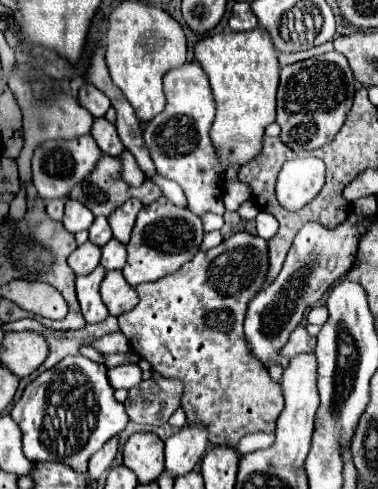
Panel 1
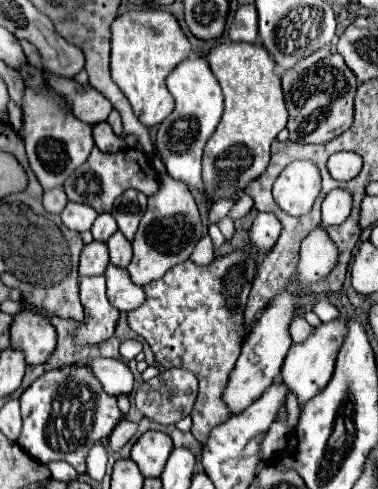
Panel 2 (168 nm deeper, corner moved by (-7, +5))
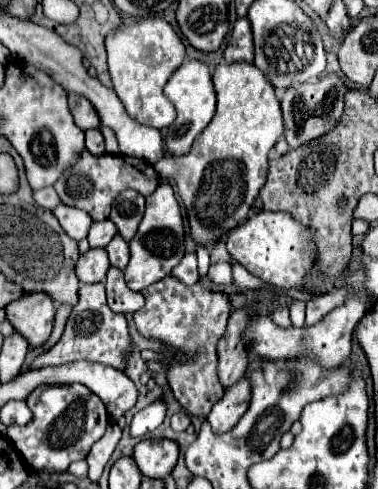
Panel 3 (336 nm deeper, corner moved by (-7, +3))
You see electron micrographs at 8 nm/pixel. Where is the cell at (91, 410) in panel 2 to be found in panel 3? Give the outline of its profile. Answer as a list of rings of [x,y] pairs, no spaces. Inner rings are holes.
[[[67,386],[35,388],[27,398],[27,406],[33,412],[33,420],[25,426],[7,427],[5,438],[21,452],[23,460],[39,472],[65,472],[71,462],[87,458],[91,446],[105,434],[109,424],[109,414],[99,396],[91,394],[89,400],[83,400]]]

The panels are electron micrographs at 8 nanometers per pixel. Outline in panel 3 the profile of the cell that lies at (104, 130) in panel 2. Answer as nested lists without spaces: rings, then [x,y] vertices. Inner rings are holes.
[[[85,130],[85,148],[95,156],[101,156],[105,152],[105,142],[99,130]]]

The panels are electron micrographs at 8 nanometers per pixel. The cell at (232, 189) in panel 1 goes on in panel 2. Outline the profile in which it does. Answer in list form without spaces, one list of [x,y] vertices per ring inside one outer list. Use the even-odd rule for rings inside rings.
[[[243,194],[239,200],[237,200],[237,204],[231,208],[231,212],[229,212],[229,216],[233,218],[233,220],[237,220],[237,218],[243,218],[249,210],[253,208],[253,200],[247,196],[247,194]]]

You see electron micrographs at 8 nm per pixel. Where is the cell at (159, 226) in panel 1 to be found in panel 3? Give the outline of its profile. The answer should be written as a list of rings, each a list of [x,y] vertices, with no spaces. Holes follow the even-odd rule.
[[[159,184],[159,188],[151,196],[147,196],[147,208],[143,220],[139,224],[137,234],[129,242],[129,248],[131,248],[131,260],[125,268],[125,282],[135,292],[141,292],[143,288],[169,276],[171,270],[185,256],[183,218],[171,184]]]

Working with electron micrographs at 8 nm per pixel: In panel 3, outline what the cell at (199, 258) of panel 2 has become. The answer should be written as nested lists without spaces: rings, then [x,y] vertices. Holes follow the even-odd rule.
[[[185,254],[185,258],[175,266],[175,270],[171,270],[171,276],[179,278],[179,282],[183,282],[185,286],[193,286],[195,282],[199,282],[197,256],[195,254]]]

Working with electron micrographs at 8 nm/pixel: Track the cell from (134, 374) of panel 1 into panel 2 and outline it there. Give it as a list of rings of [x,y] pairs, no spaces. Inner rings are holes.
[[[95,358],[89,362],[89,366],[101,380],[107,394],[119,396],[119,394],[129,394],[133,390],[133,374],[123,360]]]

